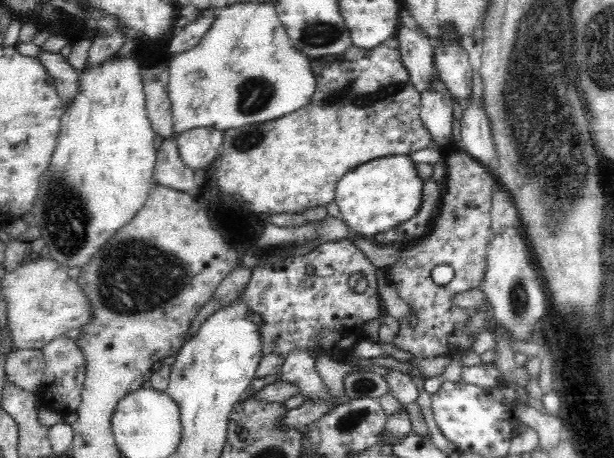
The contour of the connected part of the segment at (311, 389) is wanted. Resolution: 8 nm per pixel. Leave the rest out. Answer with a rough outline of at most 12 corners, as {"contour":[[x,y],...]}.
{"contour":[[292,350],[276,381],[298,385],[306,398],[327,399],[328,392],[306,350]]}

